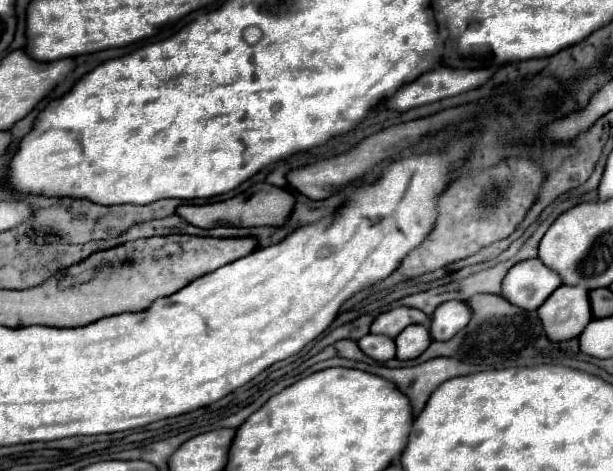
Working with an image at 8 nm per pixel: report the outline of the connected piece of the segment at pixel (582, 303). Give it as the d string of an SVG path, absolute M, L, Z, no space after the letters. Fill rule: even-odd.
M563 284L543 302L543 306L537 312L549 338L555 340L575 338L593 318L589 304L589 290L583 286ZM561 310L567 310L567 316L563 320L557 320Z

